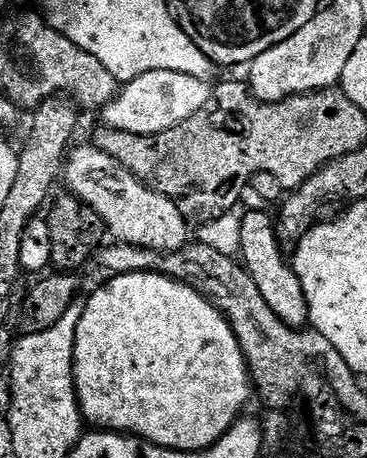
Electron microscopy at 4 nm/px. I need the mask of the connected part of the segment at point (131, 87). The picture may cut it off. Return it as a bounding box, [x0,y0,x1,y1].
[102,69,213,135]

